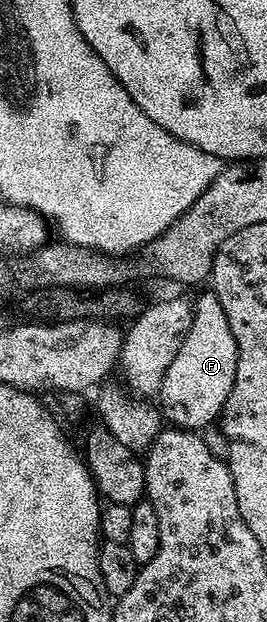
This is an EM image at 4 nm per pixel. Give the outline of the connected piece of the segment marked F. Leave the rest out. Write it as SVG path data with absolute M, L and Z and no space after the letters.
M205 291L200 298L195 298L192 309L190 329L161 381L158 408L169 426L203 431L223 413L226 399L234 387L236 344L226 311L222 311L222 303L218 303L215 293Z

